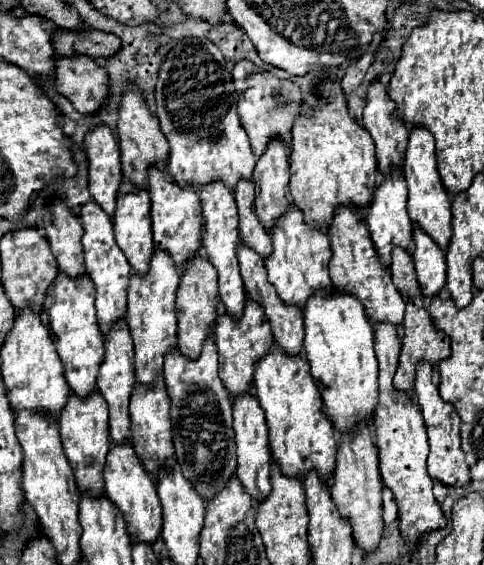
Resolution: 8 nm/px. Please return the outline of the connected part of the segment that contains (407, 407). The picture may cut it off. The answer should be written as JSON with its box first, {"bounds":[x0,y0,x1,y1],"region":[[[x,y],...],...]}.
{"bounds":[374,321,446,545],"region":[[[380,321],[374,325],[374,351],[378,359],[378,405],[374,409],[374,433],[380,457],[380,475],[382,481],[392,489],[398,501],[400,531],[416,545],[416,537],[428,529],[442,529],[446,519],[442,515],[440,503],[432,495],[432,477],[426,471],[428,457],[428,437],[418,405],[400,389],[394,387],[392,377],[396,373],[396,357],[400,353],[400,337],[396,325]]]}

